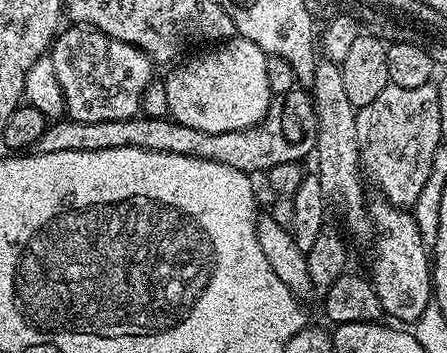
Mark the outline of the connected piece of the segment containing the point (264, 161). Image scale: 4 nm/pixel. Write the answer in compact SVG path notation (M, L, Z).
M294 88L285 94L277 94L268 105L268 114L256 126L248 130L235 130L234 132L202 132L198 128L190 128L181 122L167 118L150 118L147 116L135 116L124 120L107 120L98 123L80 123L70 117L52 120L47 123L38 136L38 140L31 146L31 153L49 154L50 152L102 152L106 148L142 148L152 152L163 154L177 154L178 156L190 156L202 160L214 160L218 164L226 164L230 168L238 168L242 173L256 176L256 173L266 172L274 168L274 164L290 164L291 162L303 163L307 154L311 155L316 149L316 133L318 132L318 120L316 119L316 104L312 101L311 93L304 88Z

